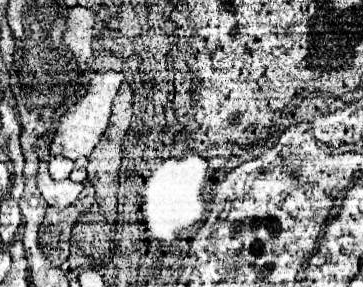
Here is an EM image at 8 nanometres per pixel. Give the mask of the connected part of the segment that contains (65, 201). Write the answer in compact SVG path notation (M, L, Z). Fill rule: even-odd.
M40 162L38 164L38 178L36 178L36 184L38 184L38 190L42 194L42 198L54 206L54 208L66 208L70 206L78 194L84 190L84 184L78 184L78 182L72 182L72 180L52 180L50 174L48 174L48 164L46 162Z

